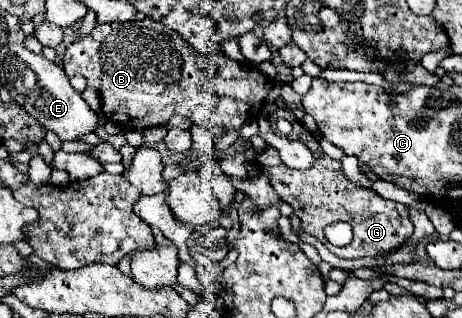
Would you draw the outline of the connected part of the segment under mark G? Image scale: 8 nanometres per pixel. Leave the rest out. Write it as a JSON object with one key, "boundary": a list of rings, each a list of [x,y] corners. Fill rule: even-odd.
{"boundary":[[[266,148],[262,154],[258,154],[258,158],[254,160],[254,166],[268,174],[274,190],[294,208],[294,214],[302,220],[304,232],[322,240],[322,244],[340,258],[364,258],[364,256],[386,258],[388,254],[398,250],[406,242],[406,238],[412,236],[414,226],[408,218],[408,208],[404,204],[384,200],[374,190],[366,190],[366,188],[352,184],[340,170],[334,172],[332,180],[318,180],[316,176],[320,174],[314,172],[314,168],[320,168],[320,160],[316,160],[316,166],[304,172],[292,170],[280,160],[278,150]],[[294,194],[300,194],[302,198],[296,200]],[[338,220],[344,220],[352,224],[354,228],[354,240],[346,248],[332,246],[324,236],[324,226],[330,222],[338,222]]]}

